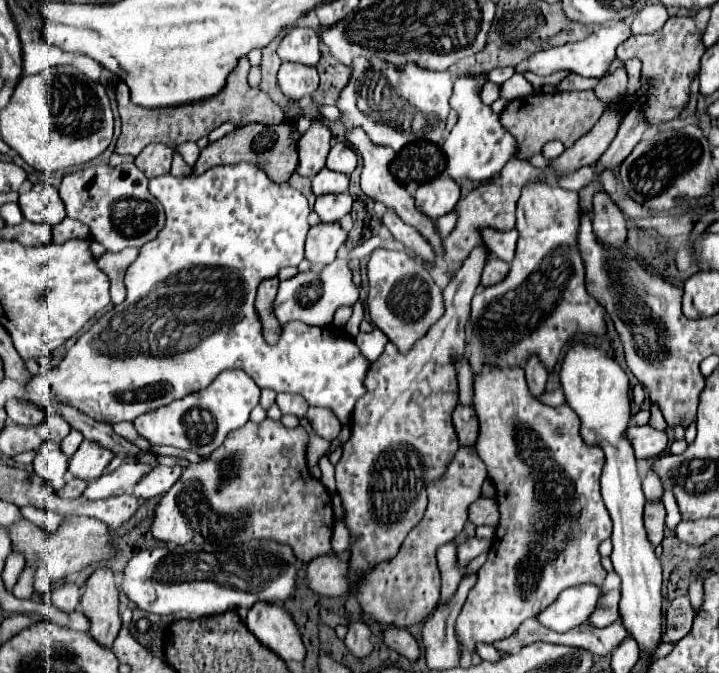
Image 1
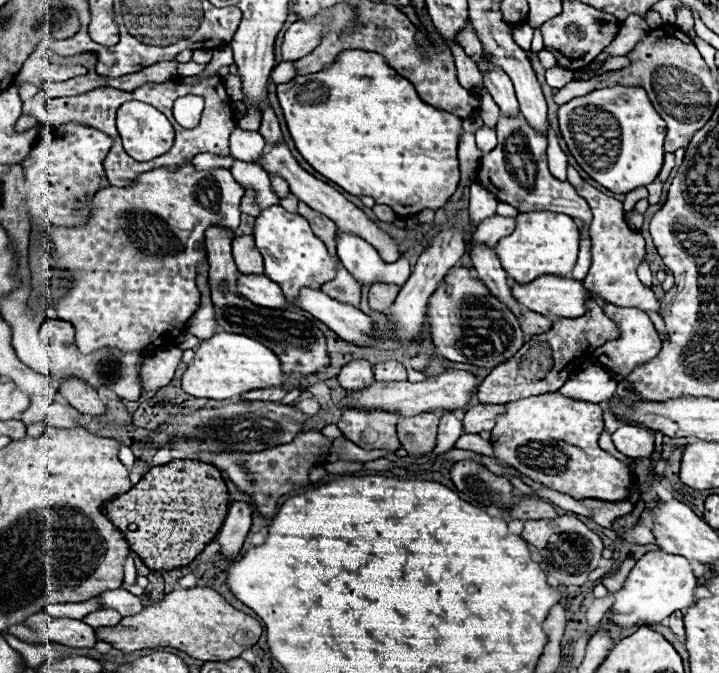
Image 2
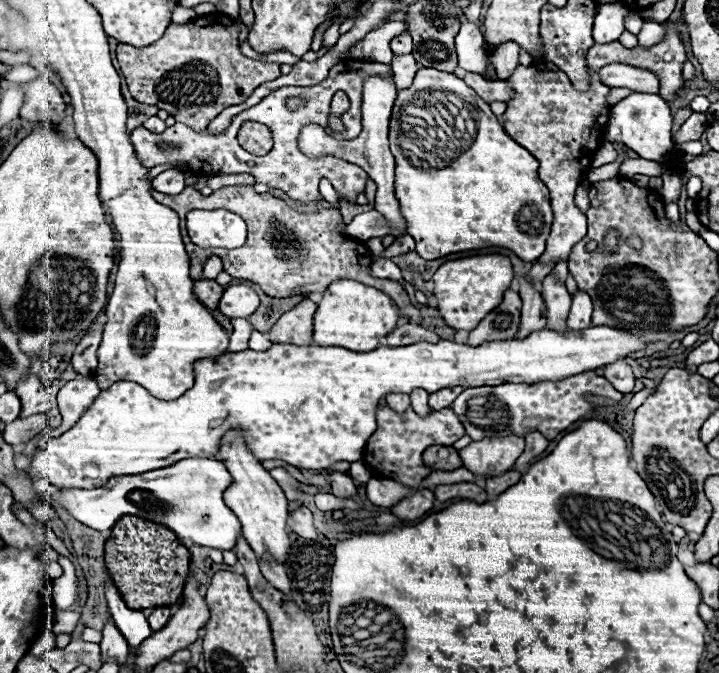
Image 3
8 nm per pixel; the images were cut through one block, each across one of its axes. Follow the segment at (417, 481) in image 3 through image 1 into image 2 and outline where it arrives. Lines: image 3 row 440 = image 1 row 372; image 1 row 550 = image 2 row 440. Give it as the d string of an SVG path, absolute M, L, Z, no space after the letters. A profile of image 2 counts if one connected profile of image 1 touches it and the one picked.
M346 410L338 422L338 428L344 432L348 440L358 444L364 450L392 450L400 448L396 438L396 422L400 416L384 414L384 412L362 412L362 410Z

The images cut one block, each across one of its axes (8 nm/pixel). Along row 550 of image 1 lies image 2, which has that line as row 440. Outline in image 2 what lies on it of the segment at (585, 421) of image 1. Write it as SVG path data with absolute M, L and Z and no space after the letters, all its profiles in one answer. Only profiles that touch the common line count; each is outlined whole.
M624 424L612 434L612 440L618 452L630 458L644 458L650 456L654 450L654 436L642 426Z

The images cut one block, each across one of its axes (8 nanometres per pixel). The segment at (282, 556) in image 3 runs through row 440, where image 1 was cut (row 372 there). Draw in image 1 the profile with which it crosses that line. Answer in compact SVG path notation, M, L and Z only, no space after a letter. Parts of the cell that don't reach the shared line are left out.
M224 370L216 376L216 380L208 388L138 416L134 420L134 426L152 444L168 444L174 448L192 450L196 454L206 456L224 442L228 432L242 428L248 422L250 412L258 404L258 400L260 400L260 388L246 372Z

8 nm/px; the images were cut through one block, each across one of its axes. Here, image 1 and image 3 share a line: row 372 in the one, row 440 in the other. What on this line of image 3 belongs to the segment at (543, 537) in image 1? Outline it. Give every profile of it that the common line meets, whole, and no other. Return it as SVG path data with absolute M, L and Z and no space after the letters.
M506 436L506 438L482 438L478 442L470 442L466 448L458 450L464 468L482 476L496 476L504 470L510 470L518 456L524 450L522 436Z

